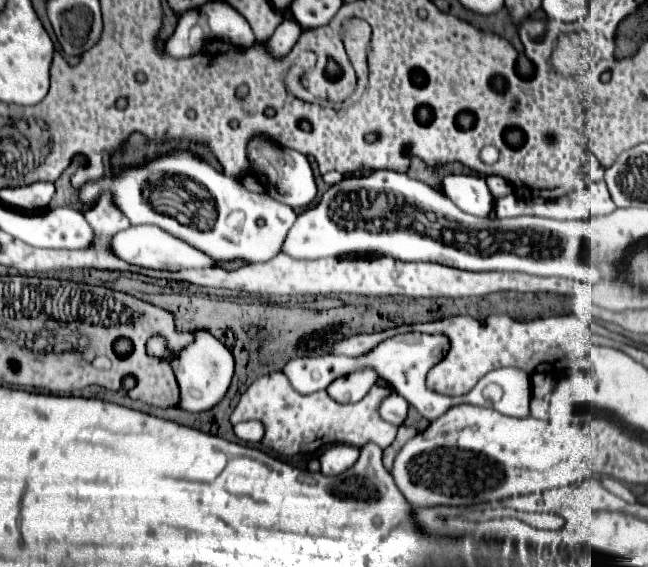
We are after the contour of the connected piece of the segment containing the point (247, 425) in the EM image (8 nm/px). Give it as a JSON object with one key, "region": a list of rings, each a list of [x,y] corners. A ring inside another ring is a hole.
{"region":[[[248,420],[248,422],[240,422],[234,426],[234,432],[240,440],[244,442],[260,442],[264,438],[264,424],[258,420]]]}

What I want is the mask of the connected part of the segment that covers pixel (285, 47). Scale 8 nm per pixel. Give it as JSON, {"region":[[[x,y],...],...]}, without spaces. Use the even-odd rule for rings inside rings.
{"region":[[[288,16],[282,20],[282,24],[276,28],[276,32],[268,38],[268,50],[274,54],[274,56],[282,56],[282,54],[288,54],[292,50],[292,46],[298,42],[302,34],[302,26],[296,22],[296,18]]]}

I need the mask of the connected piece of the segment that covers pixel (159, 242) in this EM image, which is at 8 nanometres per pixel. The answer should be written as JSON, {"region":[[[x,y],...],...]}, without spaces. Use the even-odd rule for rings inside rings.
{"region":[[[140,224],[140,226],[130,226],[128,230],[118,232],[112,238],[112,250],[118,258],[136,264],[136,266],[144,266],[144,268],[154,268],[154,270],[184,270],[184,268],[216,268],[218,262],[214,258],[210,258],[208,254],[204,254],[202,250],[188,246],[184,240],[168,234],[166,230],[152,226],[152,224]]]}

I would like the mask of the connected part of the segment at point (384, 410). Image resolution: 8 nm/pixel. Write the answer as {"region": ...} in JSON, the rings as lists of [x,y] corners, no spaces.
{"region":[[[390,394],[380,402],[378,414],[382,420],[400,426],[400,424],[404,424],[406,414],[408,414],[408,402],[404,402],[404,398],[400,398],[396,394]]]}

